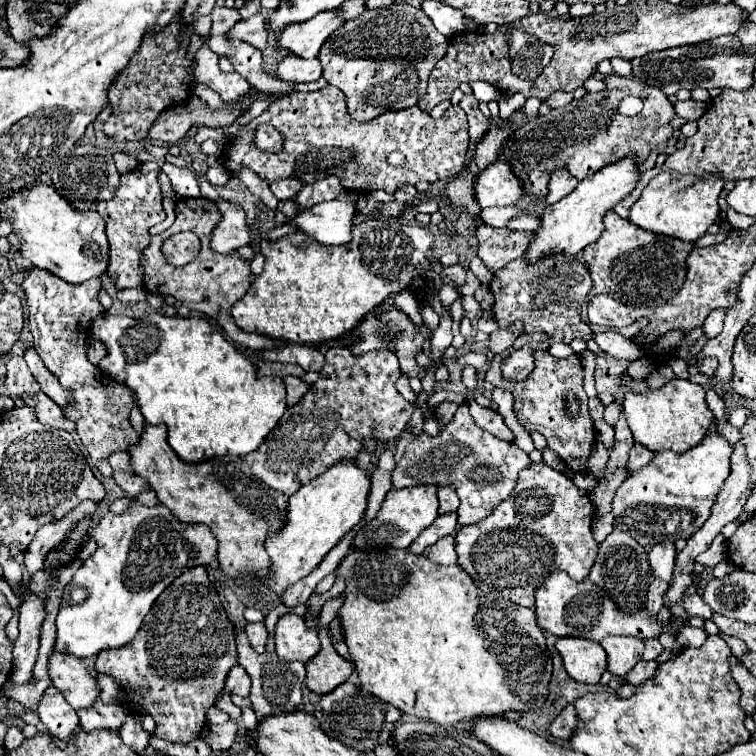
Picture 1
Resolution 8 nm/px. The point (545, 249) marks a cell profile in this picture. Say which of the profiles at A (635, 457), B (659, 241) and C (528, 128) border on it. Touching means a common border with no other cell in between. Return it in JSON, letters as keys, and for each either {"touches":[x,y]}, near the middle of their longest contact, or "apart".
{"A":"apart","B":{"touches":[602,230]},"C":{"touches":[612,163]}}

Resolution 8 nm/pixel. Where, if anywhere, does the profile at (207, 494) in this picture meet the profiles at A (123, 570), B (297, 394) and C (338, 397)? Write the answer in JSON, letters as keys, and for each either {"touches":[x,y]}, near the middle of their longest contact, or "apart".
{"A":{"touches":[196,522]},"B":"apart","C":{"touches":[262,480]}}

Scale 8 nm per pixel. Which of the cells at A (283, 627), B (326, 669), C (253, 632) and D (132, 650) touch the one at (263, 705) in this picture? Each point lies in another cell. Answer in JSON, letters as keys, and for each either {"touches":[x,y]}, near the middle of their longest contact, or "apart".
{"A":{"touches":[288,661]},"B":{"touches":[305,676]},"C":{"touches":[250,644]},"D":{"touches":[236,646]}}

